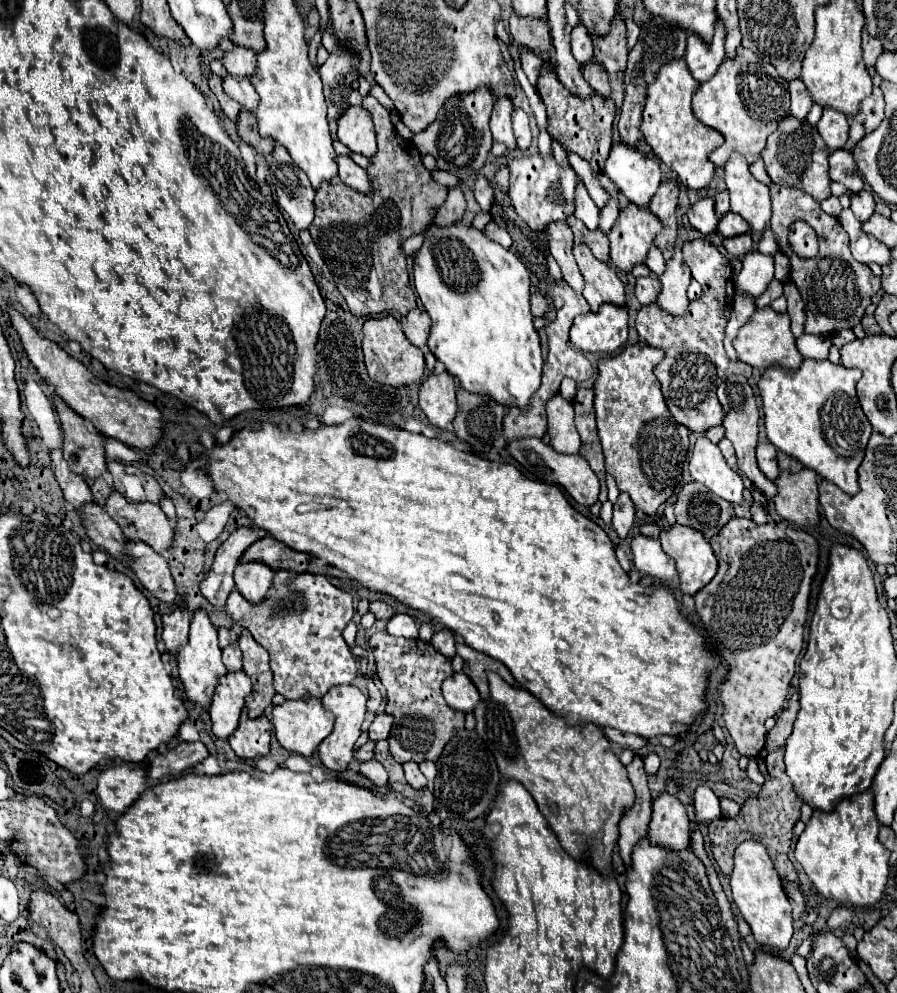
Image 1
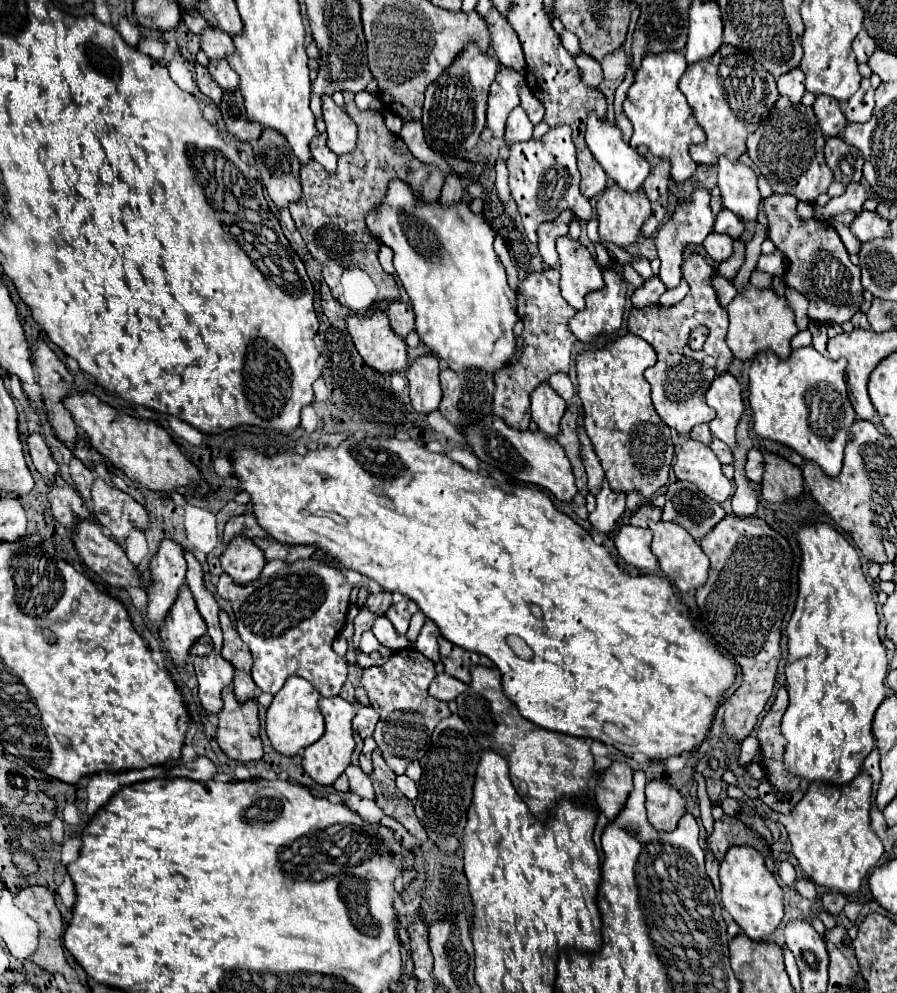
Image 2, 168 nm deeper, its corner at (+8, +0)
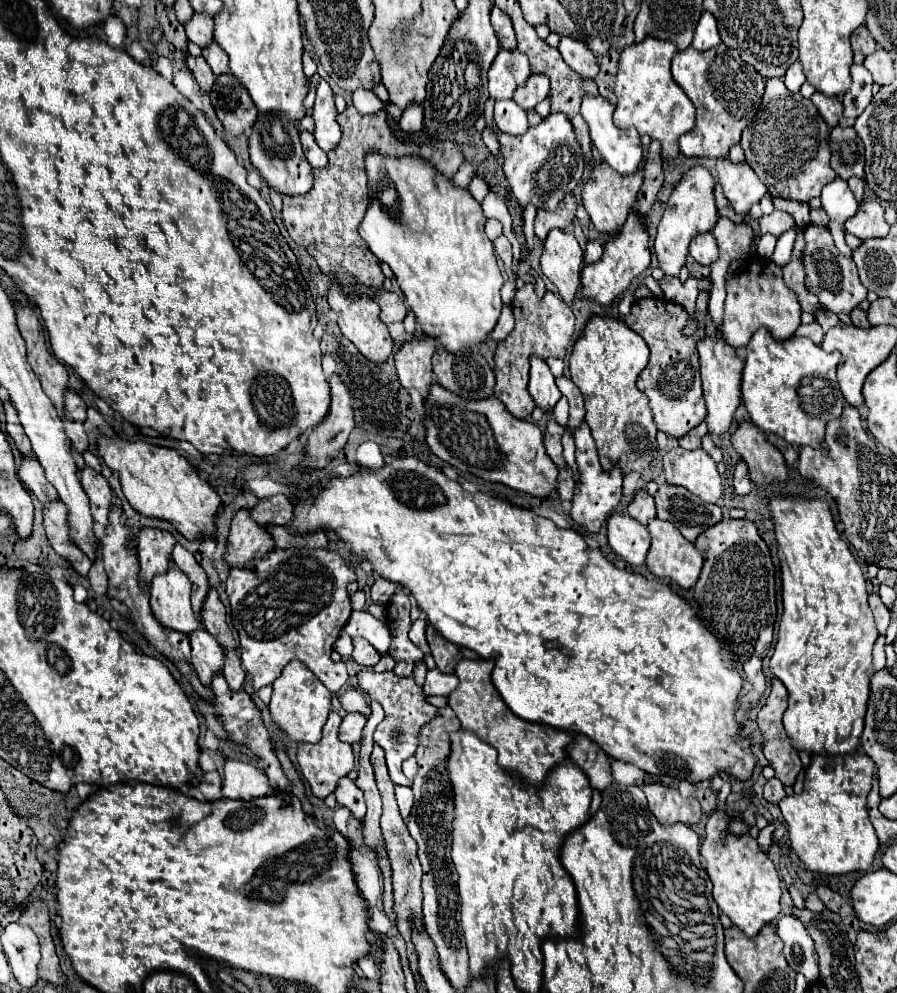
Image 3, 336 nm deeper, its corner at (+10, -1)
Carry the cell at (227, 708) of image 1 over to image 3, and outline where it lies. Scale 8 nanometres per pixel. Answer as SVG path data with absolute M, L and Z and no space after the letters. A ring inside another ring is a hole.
M198 629L190 633L190 645L192 645L192 665L202 685L210 687L214 675L222 671L224 649L206 629Z

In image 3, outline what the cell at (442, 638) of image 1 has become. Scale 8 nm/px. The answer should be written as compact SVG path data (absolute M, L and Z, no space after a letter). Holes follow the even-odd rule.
M416 619L412 623L412 629L410 629L410 639L416 647L420 647L424 653L430 653L428 649L428 641L426 641L426 621L424 619Z

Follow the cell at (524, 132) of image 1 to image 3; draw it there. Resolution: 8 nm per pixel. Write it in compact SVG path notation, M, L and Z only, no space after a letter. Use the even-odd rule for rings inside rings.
M506 99L506 101L496 101L494 107L494 121L500 127L500 131L508 133L508 135L520 135L526 133L528 125L528 117L526 111L522 107L516 105L516 101Z

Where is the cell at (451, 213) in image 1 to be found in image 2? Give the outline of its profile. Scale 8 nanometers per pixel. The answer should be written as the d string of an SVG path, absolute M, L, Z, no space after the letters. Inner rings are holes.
M452 174L446 178L446 184L442 188L442 194L440 194L440 202L444 206L452 206L456 202L460 202L462 198L462 192L464 192L464 186L462 186L462 180L458 174Z

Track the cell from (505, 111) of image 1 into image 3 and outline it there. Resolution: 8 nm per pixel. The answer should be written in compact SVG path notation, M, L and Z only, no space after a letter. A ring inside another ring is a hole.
M500 51L488 71L488 91L494 101L512 99L514 91L530 77L528 57L516 51Z

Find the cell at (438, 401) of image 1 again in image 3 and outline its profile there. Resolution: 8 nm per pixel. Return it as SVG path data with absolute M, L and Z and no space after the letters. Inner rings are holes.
M412 339L402 345L402 349L396 353L396 371L398 379L404 389L416 389L422 399L428 397L428 391L434 381L432 373L432 355L436 347L430 341L424 339Z

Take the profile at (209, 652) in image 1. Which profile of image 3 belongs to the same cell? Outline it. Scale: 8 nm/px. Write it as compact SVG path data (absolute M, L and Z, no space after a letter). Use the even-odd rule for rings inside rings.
M174 563L168 573L154 577L150 583L150 607L166 629L190 635L200 627L190 609L190 581Z

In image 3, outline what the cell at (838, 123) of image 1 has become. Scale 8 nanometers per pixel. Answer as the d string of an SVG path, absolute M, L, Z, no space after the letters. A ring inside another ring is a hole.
M816 91L810 97L810 101L816 105L822 119L828 123L828 127L834 127L834 125L840 123L840 119L842 119L842 101L838 97L826 97L826 95Z

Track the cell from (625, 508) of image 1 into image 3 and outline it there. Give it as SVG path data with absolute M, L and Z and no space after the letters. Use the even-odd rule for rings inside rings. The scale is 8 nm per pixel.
M582 423L580 429L576 429L574 439L576 439L576 463L578 463L582 477L580 477L580 483L576 487L574 499L572 499L570 517L578 525L582 525L586 531L600 531L600 527L614 513L614 509L618 507L618 503L622 499L622 473L620 473L620 469L612 469L608 473L602 471L602 467L598 463L598 451L596 451L594 439L592 439L586 423Z

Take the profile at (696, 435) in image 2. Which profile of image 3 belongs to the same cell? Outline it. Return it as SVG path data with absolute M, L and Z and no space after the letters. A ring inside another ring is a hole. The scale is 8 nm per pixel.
M700 423L698 427L694 427L690 433L686 433L684 437L680 437L678 441L680 441L680 447L684 447L684 449L698 449L702 443L702 437L708 433L708 429L706 429L706 423Z

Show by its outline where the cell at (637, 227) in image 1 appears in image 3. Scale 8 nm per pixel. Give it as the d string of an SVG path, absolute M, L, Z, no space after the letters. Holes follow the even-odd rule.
M606 163L594 165L588 181L582 187L582 203L588 211L594 227L604 235L614 237L622 229L622 225L626 223L630 211L634 209L640 187L642 187L642 173L640 171L634 175L622 177L622 175L614 173L614 169L610 169Z

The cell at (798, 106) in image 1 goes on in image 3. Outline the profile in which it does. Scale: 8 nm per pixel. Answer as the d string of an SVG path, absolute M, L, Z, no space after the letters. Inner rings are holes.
M796 61L796 63L790 65L790 69L786 71L784 83L786 83L786 87L790 89L790 93L798 93L804 81L806 81L806 77L804 77L804 73L802 73L802 65L800 65L800 61Z

